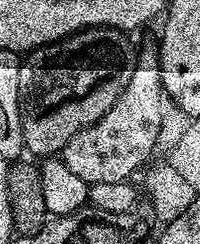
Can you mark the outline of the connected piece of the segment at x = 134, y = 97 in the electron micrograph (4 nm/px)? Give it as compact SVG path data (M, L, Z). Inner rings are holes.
M153 47L141 49L136 70L132 70L132 78L128 86L124 86L124 94L116 98L112 110L108 110L100 122L80 130L80 134L76 134L62 147L60 158L64 166L68 166L72 174L84 178L88 186L129 181L133 172L138 167L141 169L155 155L161 115L167 99L166 91L162 89L157 51Z

